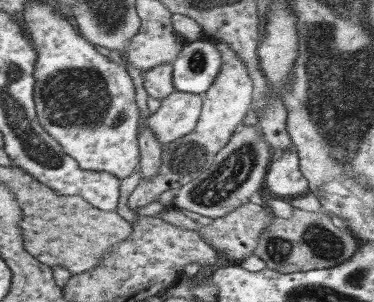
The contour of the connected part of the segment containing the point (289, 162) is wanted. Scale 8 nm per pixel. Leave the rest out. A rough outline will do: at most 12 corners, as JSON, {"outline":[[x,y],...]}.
{"outline":[[296,149],[274,153],[265,187],[282,197],[309,192]]}

